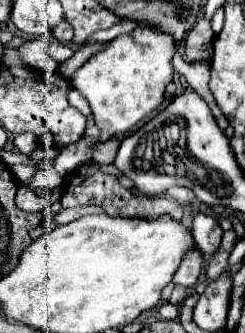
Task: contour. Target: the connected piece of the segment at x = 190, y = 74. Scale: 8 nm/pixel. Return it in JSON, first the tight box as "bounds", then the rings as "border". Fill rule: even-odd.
{"bounds":[173,54,229,130],"border":[[[175,54],[175,58],[173,58],[173,68],[175,68],[175,72],[179,72],[181,76],[185,76],[185,80],[189,82],[189,86],[209,104],[209,108],[211,108],[211,112],[213,112],[217,124],[225,130],[225,128],[229,126],[229,122],[227,122],[227,118],[223,116],[223,112],[219,110],[219,106],[217,106],[217,102],[215,102],[215,98],[213,98],[213,94],[211,94],[211,90],[209,90],[210,65],[201,62],[185,62],[185,60],[181,58],[181,54]]]}

